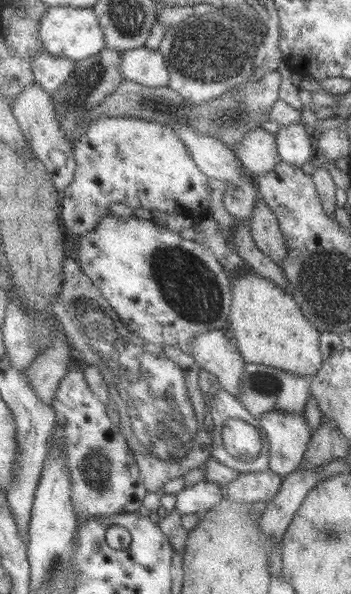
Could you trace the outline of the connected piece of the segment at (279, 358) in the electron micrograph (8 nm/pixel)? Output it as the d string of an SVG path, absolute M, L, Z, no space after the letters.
M249 266L235 275L233 288L230 324L247 364L269 365L301 377L317 375L324 364L319 341L322 332L306 319L294 295Z

